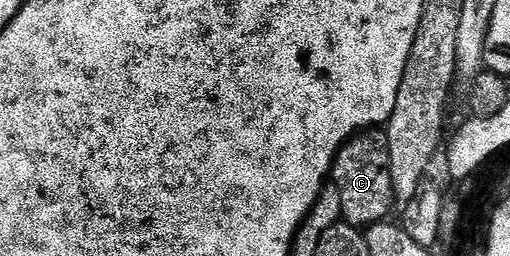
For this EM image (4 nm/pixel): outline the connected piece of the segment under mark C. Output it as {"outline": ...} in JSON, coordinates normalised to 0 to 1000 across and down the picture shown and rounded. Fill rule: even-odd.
{"outline":[[[708,508],[669,570],[651,641],[649,715],[671,773],[671,859],[690,891],[722,895],[727,875],[759,863],[775,789],[765,703],[763,559],[753,508]]]}

